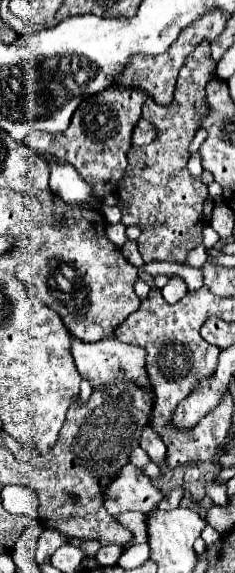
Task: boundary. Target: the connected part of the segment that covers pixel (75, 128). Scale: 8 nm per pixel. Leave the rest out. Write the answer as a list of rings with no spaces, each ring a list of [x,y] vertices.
[[[131,87],[105,89],[103,93],[97,93],[95,97],[83,101],[65,133],[29,133],[25,137],[25,145],[31,147],[35,155],[53,155],[63,161],[71,161],[79,175],[93,185],[95,193],[99,193],[99,197],[105,197],[117,191],[117,183],[125,173],[127,153],[131,149],[131,133],[141,119],[143,103],[143,91]]]

